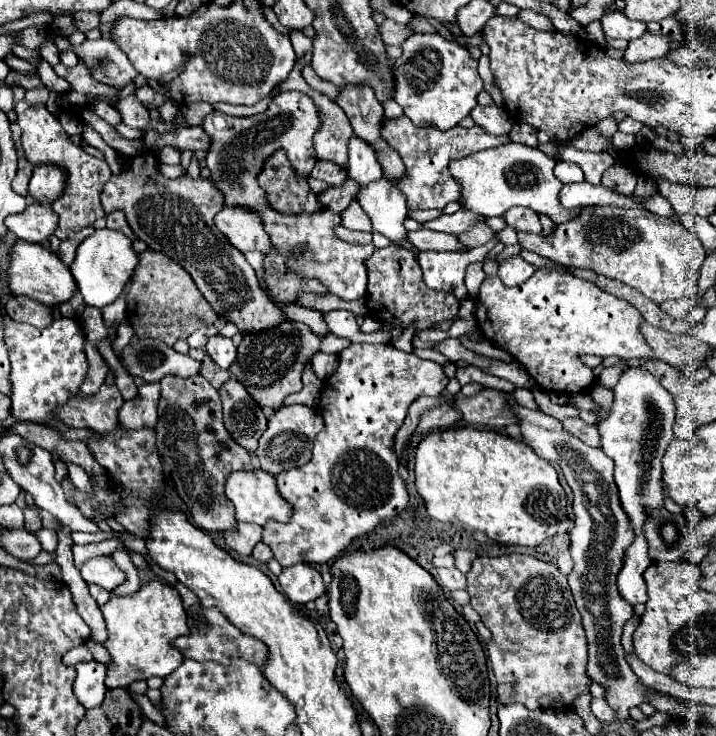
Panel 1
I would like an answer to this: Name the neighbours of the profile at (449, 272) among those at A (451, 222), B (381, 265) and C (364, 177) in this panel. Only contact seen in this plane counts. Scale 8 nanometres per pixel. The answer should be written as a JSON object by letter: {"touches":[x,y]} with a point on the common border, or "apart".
{"A":"apart","B":{"touches":[431,287]},"C":"apart"}

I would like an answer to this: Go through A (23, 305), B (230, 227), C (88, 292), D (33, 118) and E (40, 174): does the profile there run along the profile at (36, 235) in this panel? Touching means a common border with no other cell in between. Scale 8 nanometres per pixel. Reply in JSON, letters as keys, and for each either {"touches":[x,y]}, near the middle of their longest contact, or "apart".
{"A":"apart","B":"apart","C":"apart","D":{"touches":[57,216]},"E":{"touches":[40,203]}}

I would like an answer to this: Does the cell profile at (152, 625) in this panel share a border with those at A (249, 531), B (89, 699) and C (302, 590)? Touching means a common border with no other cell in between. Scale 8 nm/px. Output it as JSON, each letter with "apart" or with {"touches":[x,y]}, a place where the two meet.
{"A":"apart","B":{"touches":[105,677]},"C":"apart"}

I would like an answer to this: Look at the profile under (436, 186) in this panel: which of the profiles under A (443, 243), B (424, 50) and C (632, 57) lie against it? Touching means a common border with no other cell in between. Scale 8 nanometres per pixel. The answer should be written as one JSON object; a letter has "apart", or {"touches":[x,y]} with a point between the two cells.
{"A":"apart","B":{"touches":[428,126]},"C":"apart"}

